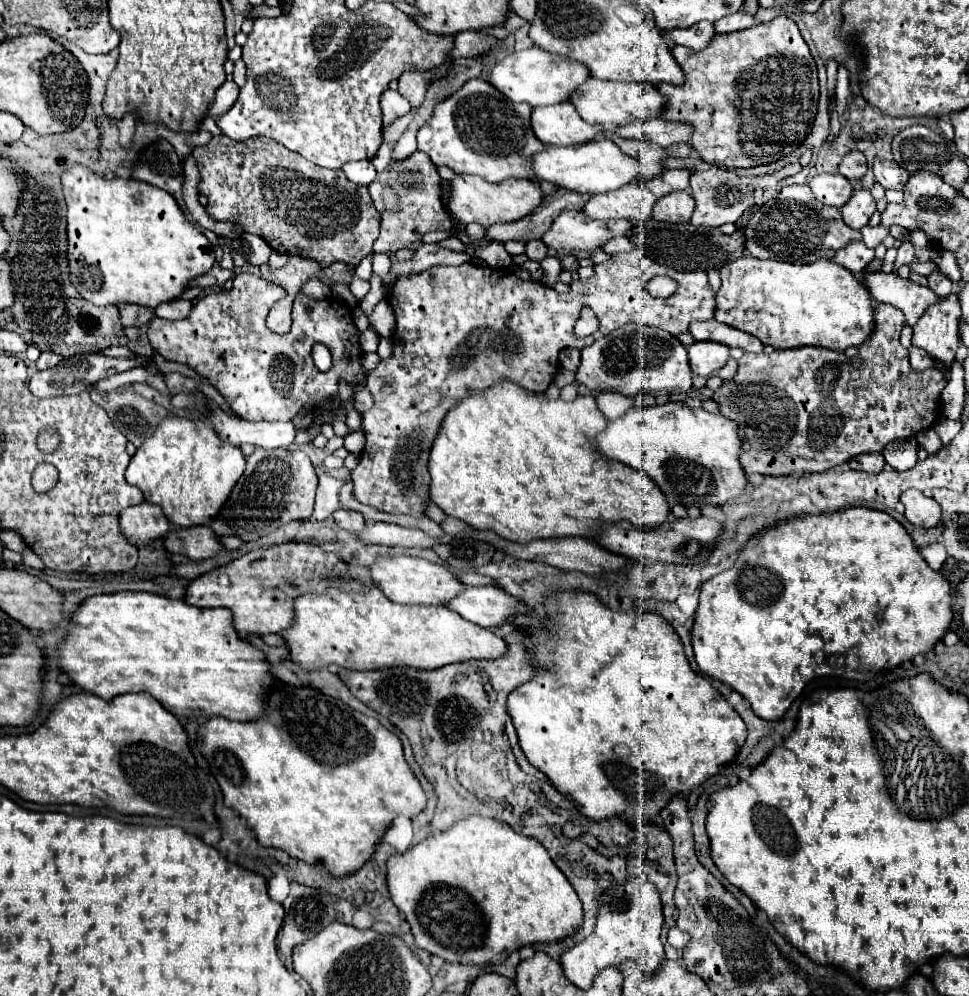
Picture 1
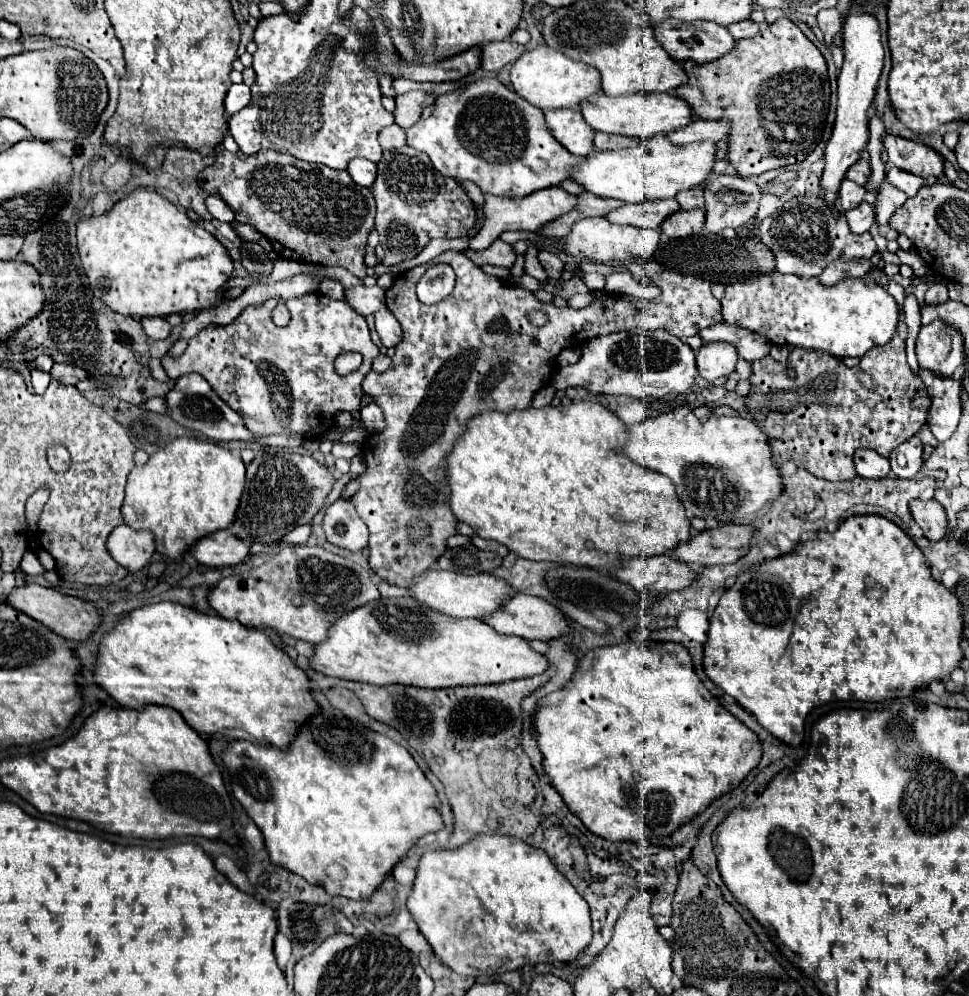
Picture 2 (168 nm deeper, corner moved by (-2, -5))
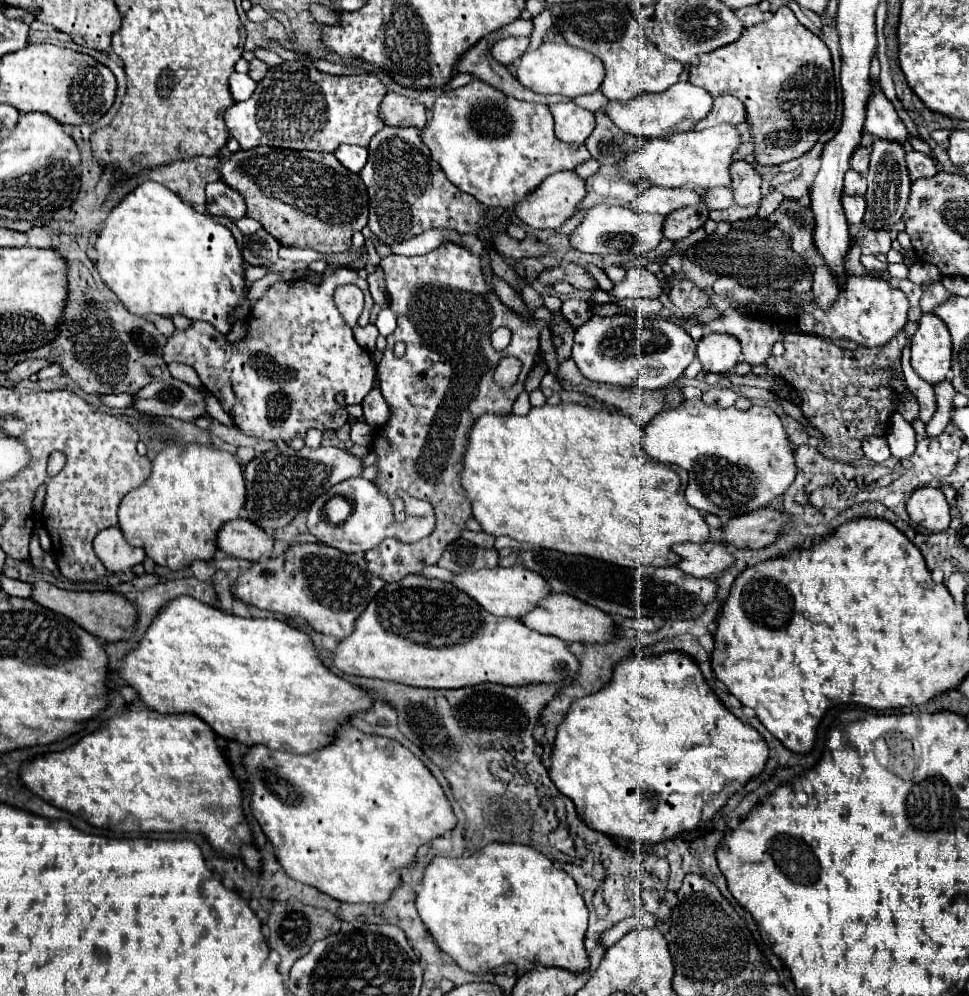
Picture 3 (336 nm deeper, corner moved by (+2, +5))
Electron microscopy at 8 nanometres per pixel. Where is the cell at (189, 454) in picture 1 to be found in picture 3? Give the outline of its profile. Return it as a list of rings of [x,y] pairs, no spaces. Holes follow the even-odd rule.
[[[170,445],[162,449],[152,461],[152,475],[148,481],[130,491],[118,509],[120,529],[126,541],[134,547],[142,547],[146,555],[162,567],[180,571],[190,567],[192,561],[210,561],[218,549],[216,533],[220,527],[232,519],[238,519],[244,507],[244,477],[234,455],[206,445]]]

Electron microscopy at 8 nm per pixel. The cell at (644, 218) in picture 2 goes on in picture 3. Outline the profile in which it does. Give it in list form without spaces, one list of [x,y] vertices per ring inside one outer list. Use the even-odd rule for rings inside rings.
[[[652,187],[636,199],[632,205],[638,211],[648,211],[648,213],[660,213],[660,215],[670,215],[676,209],[690,207],[702,203],[700,195],[690,189],[690,187],[680,187],[680,189],[662,189],[662,187]]]

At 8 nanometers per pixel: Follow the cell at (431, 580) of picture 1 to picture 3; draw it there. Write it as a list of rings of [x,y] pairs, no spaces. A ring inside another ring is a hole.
[[[522,565],[514,567],[496,567],[496,569],[480,569],[480,571],[468,571],[460,573],[452,579],[452,583],[468,593],[474,601],[478,601],[486,611],[500,615],[500,617],[514,617],[520,619],[524,613],[530,613],[534,605],[540,605],[544,597],[548,597],[552,591],[548,589],[548,583],[538,573],[524,569]]]

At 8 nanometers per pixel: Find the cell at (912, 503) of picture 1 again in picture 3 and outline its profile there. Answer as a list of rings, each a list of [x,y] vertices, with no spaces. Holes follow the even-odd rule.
[[[920,487],[906,503],[908,515],[914,523],[932,533],[944,531],[950,525],[950,505],[938,487]]]

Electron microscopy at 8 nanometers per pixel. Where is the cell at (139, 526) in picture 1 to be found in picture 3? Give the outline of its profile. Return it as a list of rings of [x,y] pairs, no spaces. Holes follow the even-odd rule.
[[[118,527],[104,529],[94,539],[94,553],[104,563],[106,571],[122,573],[132,569],[134,565],[142,563],[146,553],[140,547],[128,545],[122,531]]]

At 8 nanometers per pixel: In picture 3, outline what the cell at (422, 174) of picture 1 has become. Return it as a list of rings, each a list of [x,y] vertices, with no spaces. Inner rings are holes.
[[[414,127],[380,129],[380,133],[376,133],[376,137],[372,137],[368,145],[368,163],[360,171],[360,177],[370,195],[368,227],[386,245],[406,241],[428,229],[454,229],[461,234],[477,234],[482,228],[490,226],[489,208],[472,195],[456,189],[456,185],[448,181],[448,177],[442,173],[438,163],[428,153],[428,147],[420,141],[420,131]]]

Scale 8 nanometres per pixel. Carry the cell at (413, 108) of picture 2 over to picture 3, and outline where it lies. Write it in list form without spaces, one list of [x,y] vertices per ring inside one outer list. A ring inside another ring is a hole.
[[[388,93],[380,103],[380,115],[384,117],[384,125],[390,127],[418,127],[426,125],[426,109],[408,99],[406,95]]]

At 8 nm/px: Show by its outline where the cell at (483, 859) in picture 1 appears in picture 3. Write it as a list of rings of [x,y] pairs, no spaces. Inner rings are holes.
[[[490,843],[470,857],[434,857],[434,861],[424,869],[422,891],[416,897],[416,907],[438,947],[464,971],[476,975],[488,971],[520,973],[520,969],[542,965],[582,973],[590,965],[584,947],[588,907],[576,889],[576,881],[566,871],[558,871],[550,865],[546,855],[528,845]]]

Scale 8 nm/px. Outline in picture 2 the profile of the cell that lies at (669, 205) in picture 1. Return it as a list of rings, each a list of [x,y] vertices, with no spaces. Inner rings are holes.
[[[680,209],[676,211],[676,215],[664,219],[660,229],[666,237],[690,237],[690,235],[698,235],[702,225],[704,225],[702,209],[692,209],[692,211]]]

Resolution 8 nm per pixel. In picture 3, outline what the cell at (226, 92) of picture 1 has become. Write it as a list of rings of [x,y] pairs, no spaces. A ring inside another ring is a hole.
[[[234,73],[230,77],[230,91],[234,101],[244,101],[252,95],[252,91],[256,89],[256,81],[250,75],[242,75],[242,73]]]

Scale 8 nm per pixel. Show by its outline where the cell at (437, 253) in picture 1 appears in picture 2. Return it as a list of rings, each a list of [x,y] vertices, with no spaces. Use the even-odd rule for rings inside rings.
[[[494,241],[488,249],[484,251],[462,251],[466,257],[470,257],[478,267],[482,265],[500,265],[500,267],[512,267],[516,253],[512,251],[512,247],[504,241]]]

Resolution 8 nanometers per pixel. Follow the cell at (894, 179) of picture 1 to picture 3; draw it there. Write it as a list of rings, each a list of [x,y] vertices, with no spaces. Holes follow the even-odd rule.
[[[908,151],[906,161],[908,161],[912,181],[916,181],[920,177],[934,177],[938,173],[936,159],[932,159],[932,157],[928,157],[928,155],[920,153],[920,151]]]

